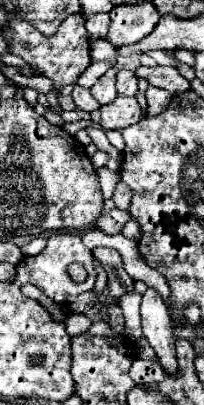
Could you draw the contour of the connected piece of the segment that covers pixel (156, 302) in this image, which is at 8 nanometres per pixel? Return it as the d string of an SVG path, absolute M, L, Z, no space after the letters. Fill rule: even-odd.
M147 288L147 292L143 294L141 324L143 324L143 336L149 340L151 348L155 350L157 360L163 366L165 374L175 376L179 372L179 364L175 358L173 320L159 292L153 288Z

